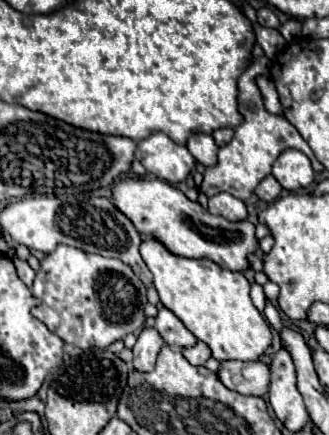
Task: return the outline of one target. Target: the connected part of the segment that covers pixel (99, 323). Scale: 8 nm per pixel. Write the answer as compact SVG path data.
M58 246L52 254L48 254L40 262L40 270L36 272L36 280L32 286L36 298L40 298L40 306L32 310L32 314L42 320L56 336L60 336L68 344L78 344L82 350L88 348L106 348L116 340L122 340L126 334L136 332L144 326L144 306L146 306L146 288L138 280L138 276L116 258L104 258L98 254L86 254L78 248Z

